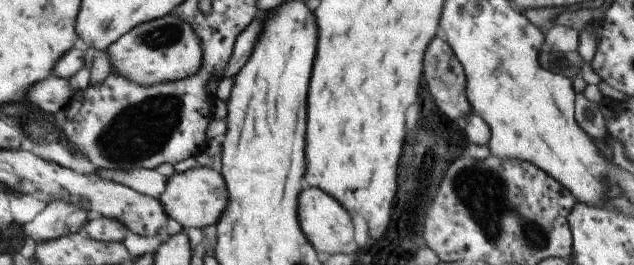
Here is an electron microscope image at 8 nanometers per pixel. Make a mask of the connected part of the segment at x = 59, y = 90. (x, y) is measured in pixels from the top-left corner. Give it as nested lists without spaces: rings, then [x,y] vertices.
[[[50,75],[28,88],[24,100],[40,108],[42,112],[53,115],[70,102],[72,95],[72,88],[68,86],[68,79]]]

